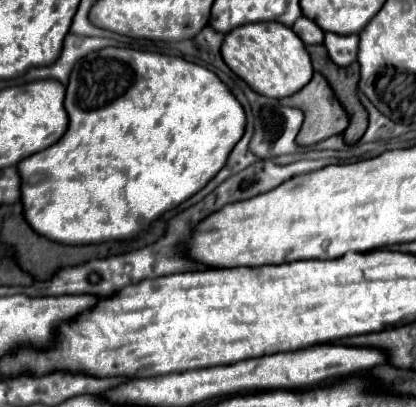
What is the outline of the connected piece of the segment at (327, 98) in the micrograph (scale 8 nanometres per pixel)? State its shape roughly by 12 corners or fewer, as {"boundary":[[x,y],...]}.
{"boundary":[[323,74],[283,106],[305,114],[297,144],[343,134],[349,116]]}

